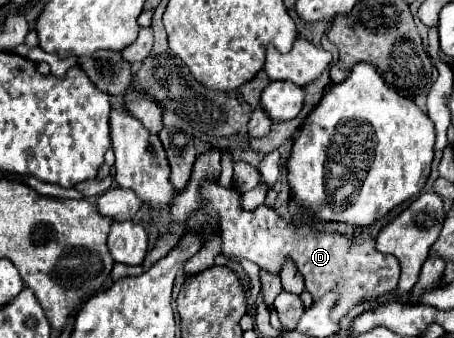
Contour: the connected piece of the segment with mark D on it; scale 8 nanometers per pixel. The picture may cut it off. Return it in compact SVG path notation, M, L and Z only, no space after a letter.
M206 181L200 191L208 199L206 207L202 207L202 209L218 221L218 227L220 227L220 233L222 233L222 253L224 255L236 255L236 257L250 259L256 265L262 265L264 269L274 271L274 273L280 271L280 265L282 265L284 257L292 257L296 261L296 265L298 265L298 271L302 273L302 277L306 281L306 291L312 295L314 301L320 299L328 291L338 291L338 303L334 307L334 319L338 319L338 321L358 301L362 301L362 299L376 299L376 297L384 295L386 291L396 289L396 285L398 285L400 279L400 263L398 263L398 259L394 259L394 255L380 253L374 247L374 239L370 239L370 237L362 237L356 243L354 239L348 239L344 235L328 235L328 233L316 235L316 233L312 233L312 229L308 225L298 227L298 225L286 223L272 207L266 207L266 205L260 205L254 211L242 211L240 209L240 193L236 189L220 187L218 183Z

